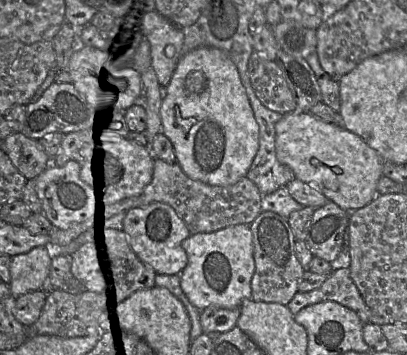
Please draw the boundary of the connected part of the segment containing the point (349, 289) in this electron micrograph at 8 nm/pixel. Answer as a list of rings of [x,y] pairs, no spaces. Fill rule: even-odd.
[[[349,268],[335,269],[319,289],[326,301],[337,302],[353,310],[364,324],[372,323],[372,313],[353,282]]]

